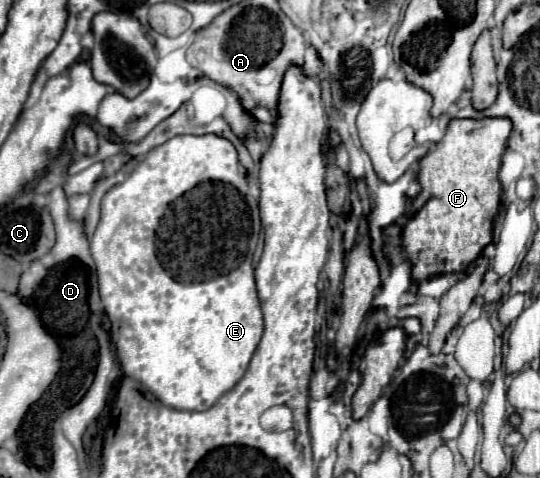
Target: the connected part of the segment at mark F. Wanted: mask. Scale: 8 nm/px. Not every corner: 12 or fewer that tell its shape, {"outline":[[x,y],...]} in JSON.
{"outline":[[507,117],[451,119],[419,161],[413,279],[491,243]]}

